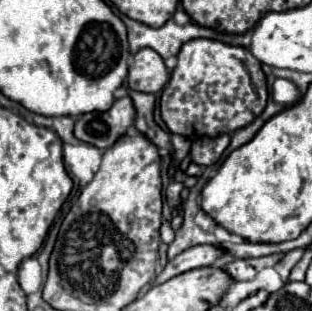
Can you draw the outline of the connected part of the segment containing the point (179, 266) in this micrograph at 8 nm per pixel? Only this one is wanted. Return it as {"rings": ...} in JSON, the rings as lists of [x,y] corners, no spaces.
{"rings":[[[197,245],[197,247],[191,247],[191,249],[183,251],[179,257],[171,259],[171,261],[165,265],[165,269],[163,269],[163,271],[157,275],[157,279],[155,279],[155,285],[165,283],[165,281],[169,281],[171,277],[181,275],[181,273],[185,273],[185,271],[189,271],[189,269],[213,265],[213,261],[219,259],[221,255],[223,255],[223,253],[221,253],[217,247],[213,247],[213,245]]]}

